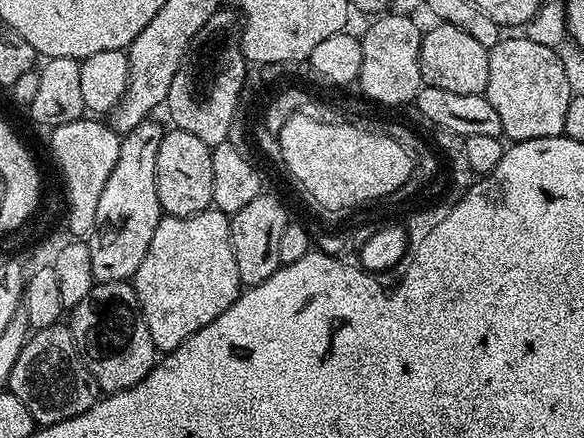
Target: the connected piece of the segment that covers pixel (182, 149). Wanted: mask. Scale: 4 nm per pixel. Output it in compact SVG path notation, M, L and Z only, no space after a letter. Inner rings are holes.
M170 128L160 140L160 152L156 152L156 196L160 196L163 215L183 218L211 209L212 156L211 146L191 132Z

